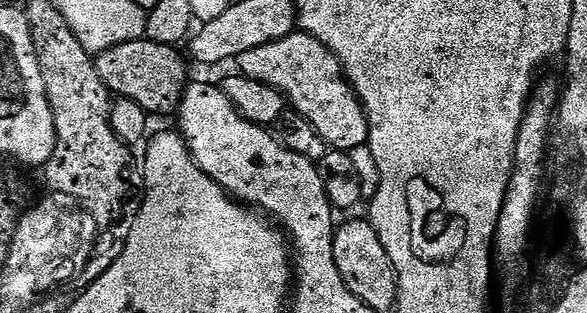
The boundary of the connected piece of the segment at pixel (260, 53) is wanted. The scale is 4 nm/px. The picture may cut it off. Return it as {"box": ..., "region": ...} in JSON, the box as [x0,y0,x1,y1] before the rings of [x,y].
{"box":[236,32,370,152],"region":[[[295,32],[260,48],[252,48],[236,60],[236,70],[282,93],[287,103],[316,128],[329,149],[349,152],[369,143],[370,125],[366,113],[353,86],[346,81],[340,60],[310,34]]]}

